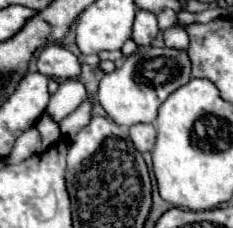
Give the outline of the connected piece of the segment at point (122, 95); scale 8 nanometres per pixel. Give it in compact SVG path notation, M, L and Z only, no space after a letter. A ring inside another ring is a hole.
M151 47L151 59L141 51L129 55L125 63L113 73L103 75L97 91L97 99L107 115L117 123L131 127L135 123L151 123L157 117L161 103L181 85L191 79L191 63L185 51L175 51L167 47Z

